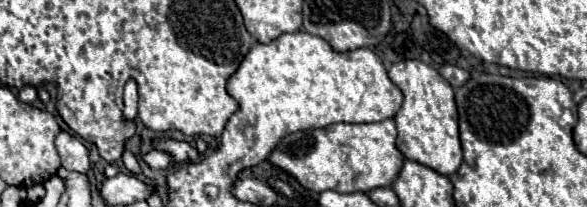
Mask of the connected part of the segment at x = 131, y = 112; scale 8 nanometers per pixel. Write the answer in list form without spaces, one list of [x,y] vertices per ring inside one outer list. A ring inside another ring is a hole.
[[[129,81],[125,87],[125,107],[123,107],[123,119],[135,121],[137,119],[137,83]]]

